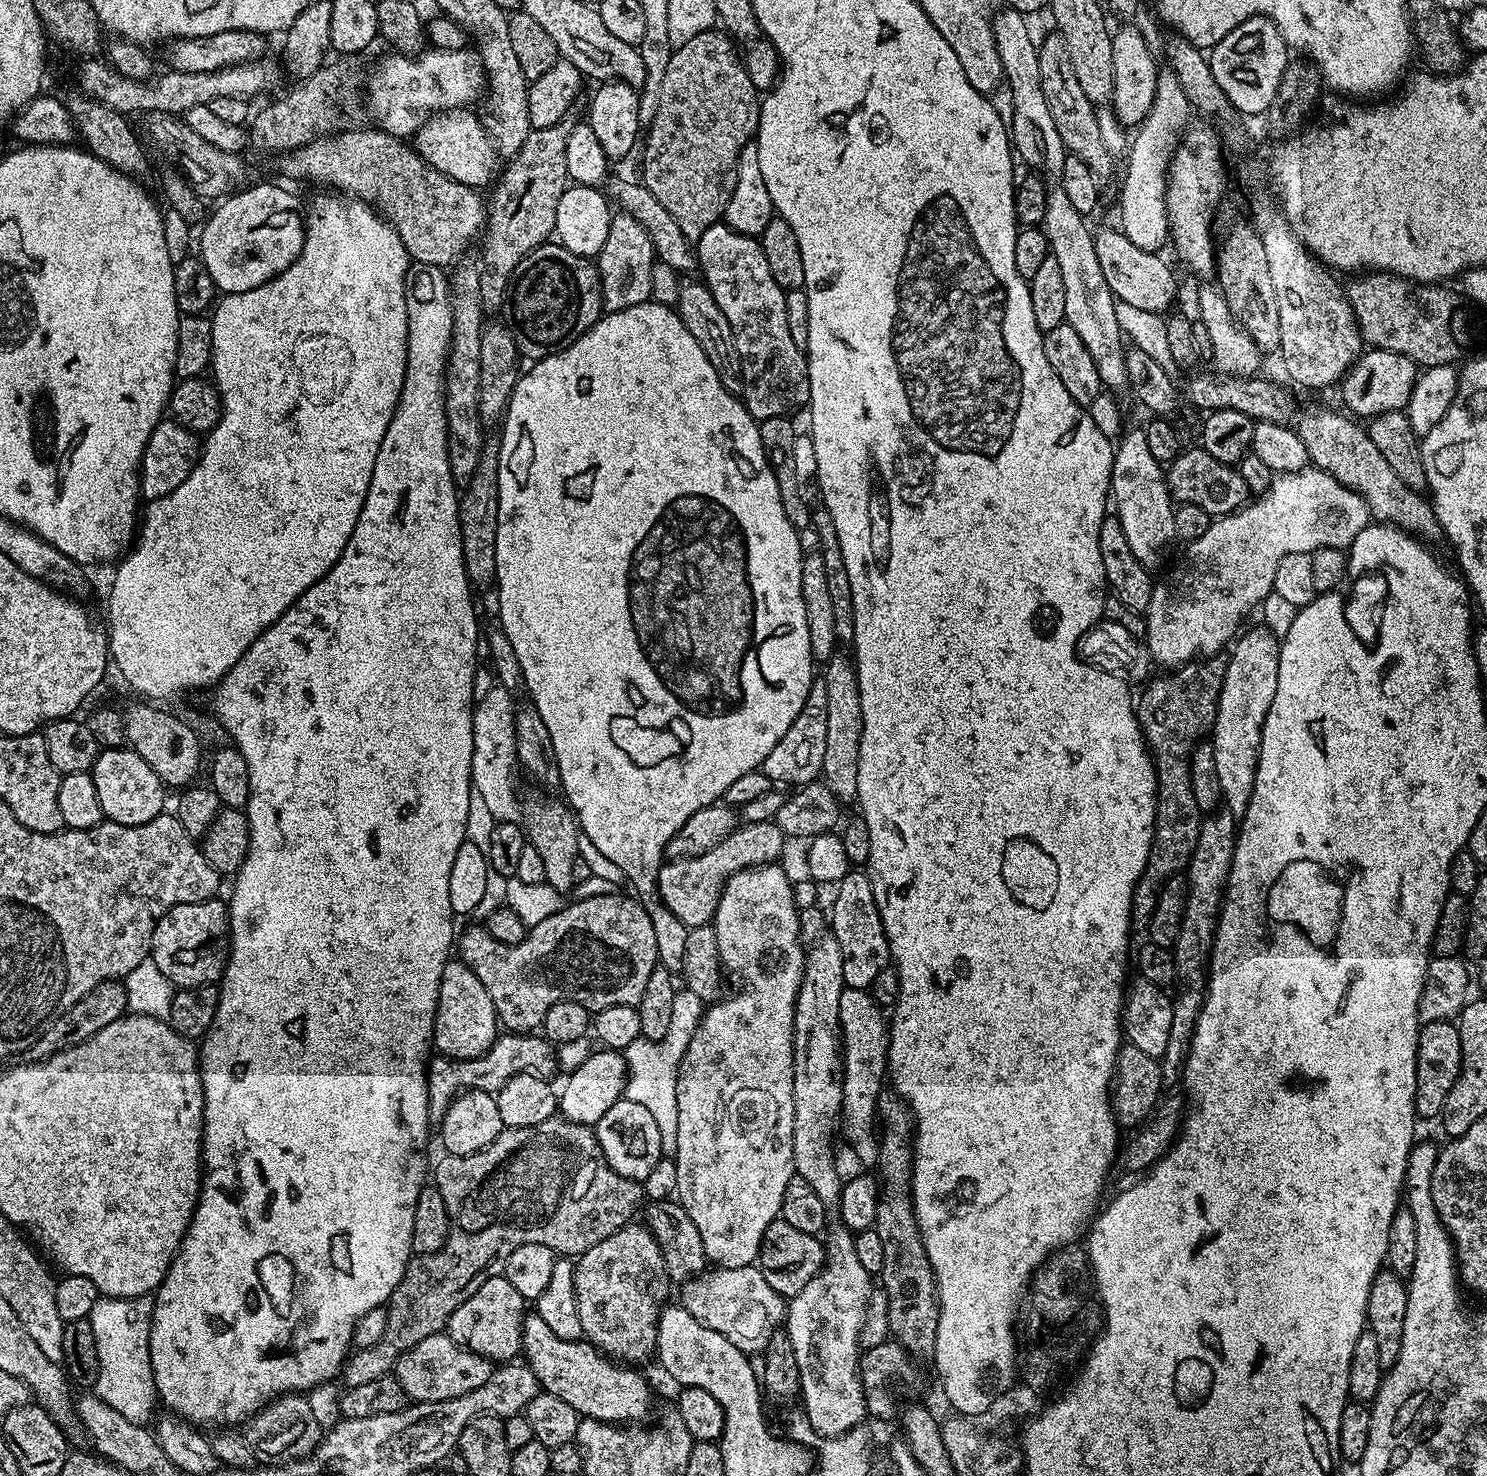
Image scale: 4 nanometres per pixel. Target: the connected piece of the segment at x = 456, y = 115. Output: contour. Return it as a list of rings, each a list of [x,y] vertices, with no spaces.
[[[453,108],[450,112],[429,115],[414,133],[414,147],[434,170],[442,170],[442,174],[462,182],[467,188],[484,190],[497,179],[497,150],[484,129],[483,119],[472,110]]]

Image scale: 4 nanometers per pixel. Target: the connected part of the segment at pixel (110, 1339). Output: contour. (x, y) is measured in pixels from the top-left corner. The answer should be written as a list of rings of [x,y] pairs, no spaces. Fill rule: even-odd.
[[[151,1295],[134,1298],[101,1296],[94,1302],[88,1315],[98,1350],[98,1376],[94,1395],[106,1402],[110,1410],[118,1410],[122,1418],[134,1424],[147,1425],[152,1407],[157,1407],[158,1404],[154,1370],[150,1366],[153,1303]]]

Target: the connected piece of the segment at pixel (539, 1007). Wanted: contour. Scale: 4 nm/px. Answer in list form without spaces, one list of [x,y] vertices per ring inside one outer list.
[[[604,890],[601,896],[565,903],[556,913],[529,927],[527,936],[517,945],[503,944],[484,926],[468,928],[461,936],[459,933],[458,958],[478,974],[478,982],[486,986],[486,994],[490,994],[490,1002],[494,1002],[497,1021],[503,1027],[505,1024],[509,1033],[535,1033],[554,1002],[578,1002],[578,1006],[586,1006],[592,1014],[606,1010],[606,1006],[639,1005],[642,990],[646,990],[646,982],[650,982],[650,974],[658,966],[658,938],[654,938],[651,911],[643,908],[639,899],[615,896],[612,892],[615,891]]]

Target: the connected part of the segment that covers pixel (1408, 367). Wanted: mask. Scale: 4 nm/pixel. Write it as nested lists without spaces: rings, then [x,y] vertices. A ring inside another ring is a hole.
[[[1369,349],[1348,369],[1338,391],[1353,417],[1371,418],[1383,412],[1398,412],[1407,409],[1411,392],[1416,384],[1418,366],[1412,359],[1396,352]]]

